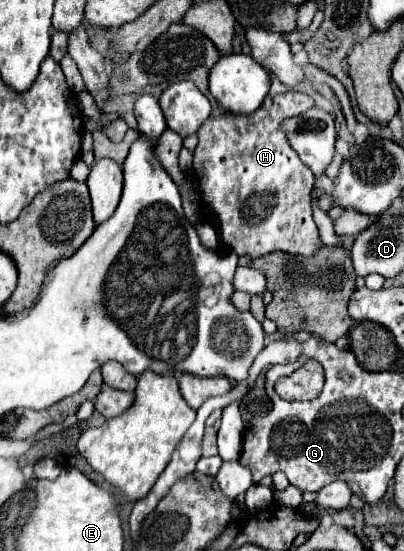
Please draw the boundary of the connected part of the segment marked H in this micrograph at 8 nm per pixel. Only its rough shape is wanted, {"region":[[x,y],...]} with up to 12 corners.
{"region":[[278,94],[198,130],[194,172],[222,240],[254,260],[312,256],[314,174]]}

